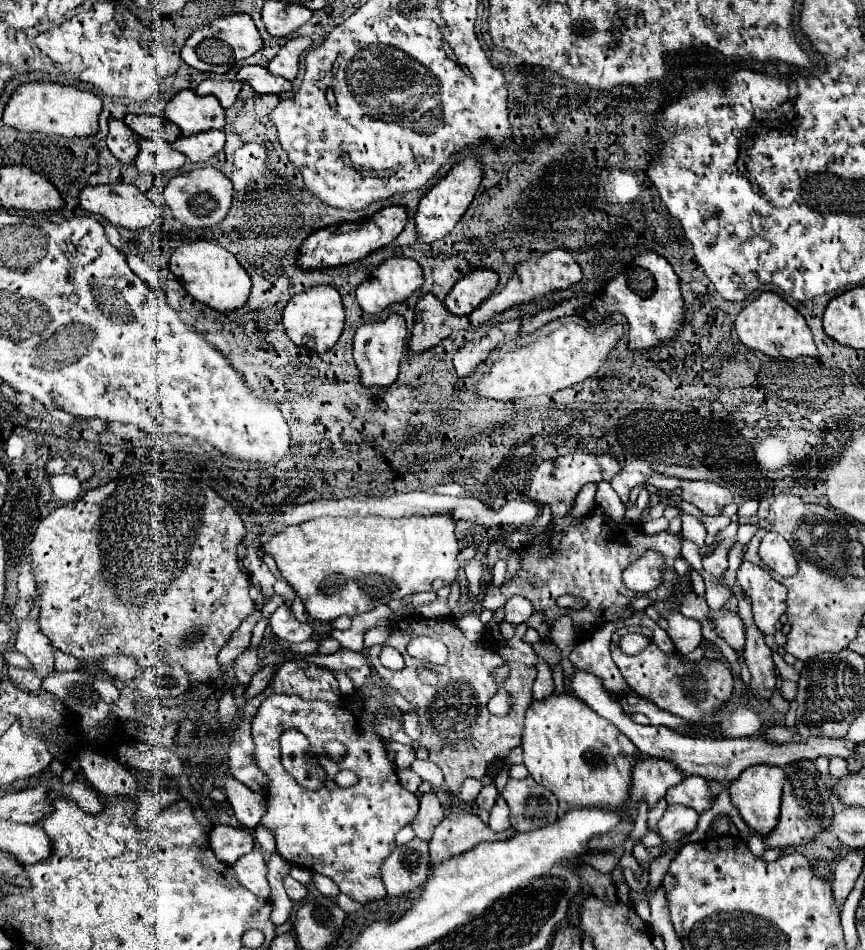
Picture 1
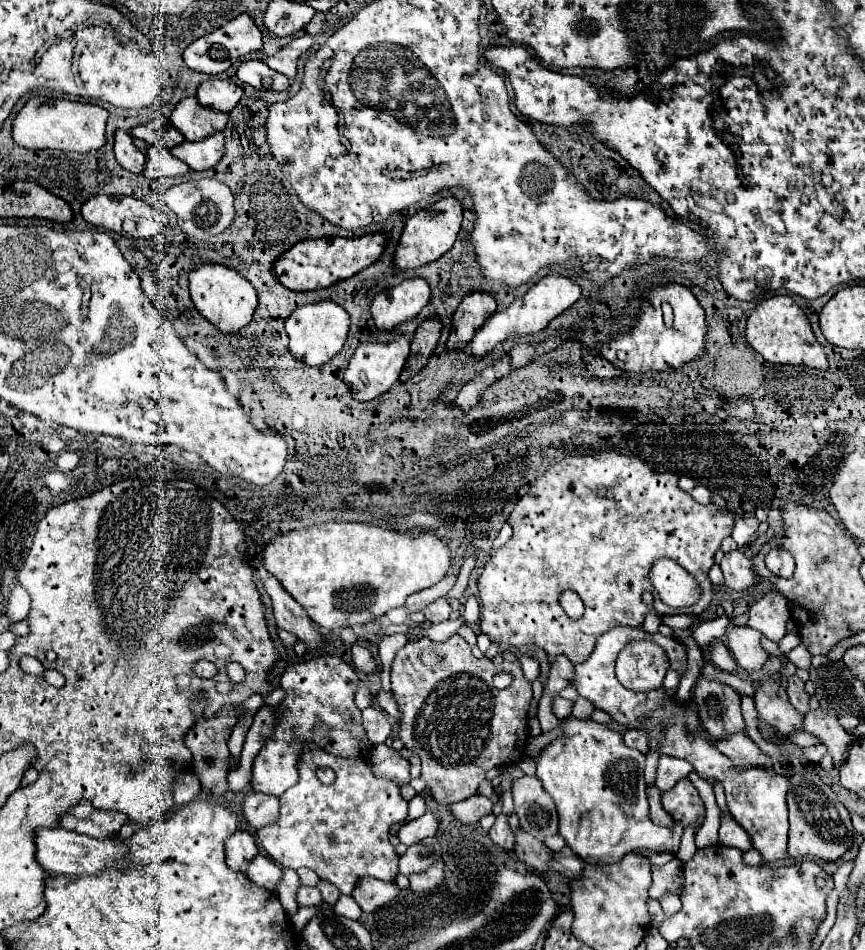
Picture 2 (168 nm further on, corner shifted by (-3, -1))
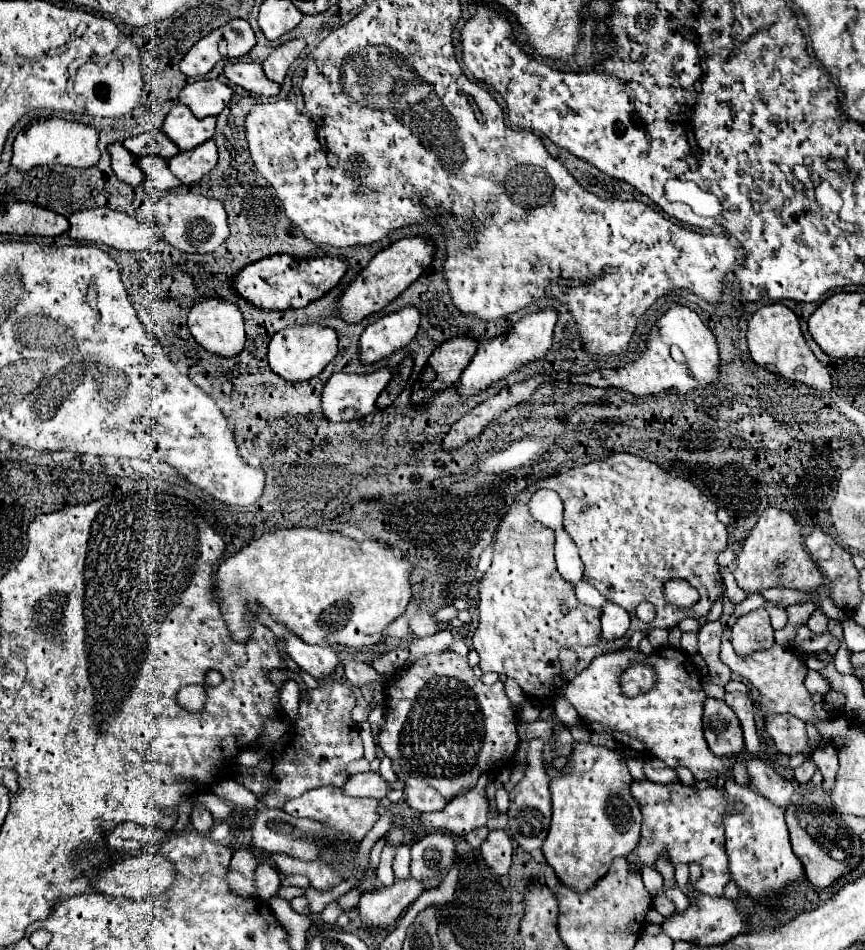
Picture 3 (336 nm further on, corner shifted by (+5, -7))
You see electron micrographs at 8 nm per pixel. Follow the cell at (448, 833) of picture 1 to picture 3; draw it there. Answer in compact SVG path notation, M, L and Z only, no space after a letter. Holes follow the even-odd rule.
M415 878L395 880L391 886L377 888L375 892L365 892L361 894L361 900L359 900L361 920L367 928L387 928L423 892L425 892L425 886Z

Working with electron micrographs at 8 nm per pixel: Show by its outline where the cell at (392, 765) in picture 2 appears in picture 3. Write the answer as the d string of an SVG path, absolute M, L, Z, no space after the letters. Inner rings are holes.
M361 772L361 774L353 774L349 776L347 784L343 786L343 792L347 792L347 796L371 796L371 798L385 798L391 788L389 782L379 774L379 772Z

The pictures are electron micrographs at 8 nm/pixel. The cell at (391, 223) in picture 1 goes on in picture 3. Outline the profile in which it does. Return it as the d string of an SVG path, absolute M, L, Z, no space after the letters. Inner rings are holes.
M275 254L249 264L235 276L235 290L251 304L267 310L289 310L303 308L309 302L321 298L335 288L347 272L347 260L343 256L321 256L321 258L295 258L289 254Z

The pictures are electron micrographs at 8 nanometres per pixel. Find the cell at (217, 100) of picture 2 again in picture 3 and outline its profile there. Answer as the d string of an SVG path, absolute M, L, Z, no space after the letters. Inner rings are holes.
M197 80L181 90L179 102L189 106L195 118L207 118L219 116L219 112L231 102L231 94L231 88L219 80Z

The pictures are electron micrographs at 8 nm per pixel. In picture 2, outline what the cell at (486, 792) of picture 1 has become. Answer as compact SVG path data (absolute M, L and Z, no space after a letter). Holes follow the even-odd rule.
M475 794L473 798L467 798L451 806L451 814L461 824L477 824L485 814L491 814L491 810L493 810L493 802L481 794Z

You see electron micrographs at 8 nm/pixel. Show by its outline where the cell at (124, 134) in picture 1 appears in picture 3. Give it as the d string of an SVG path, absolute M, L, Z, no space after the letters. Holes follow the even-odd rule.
M121 142L111 144L109 154L111 154L111 168L121 182L127 182L131 186L139 186L143 182L143 170L139 168L139 158L127 152L127 148Z

